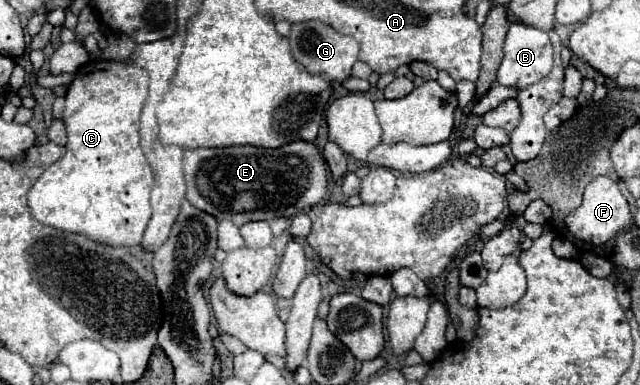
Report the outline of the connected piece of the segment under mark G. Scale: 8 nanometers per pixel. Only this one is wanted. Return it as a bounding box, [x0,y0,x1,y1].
[291,21,359,81]

